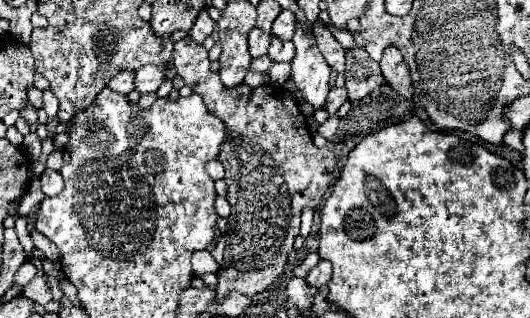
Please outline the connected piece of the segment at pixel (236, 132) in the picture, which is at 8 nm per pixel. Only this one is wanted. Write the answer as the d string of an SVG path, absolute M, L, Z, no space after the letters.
M185 36L183 40L175 44L173 64L177 68L177 74L183 78L183 82L191 86L193 92L203 96L209 112L225 120L225 126L229 132L229 140L225 140L225 144L221 146L219 162L225 166L225 184L229 188L227 200L231 202L231 216L227 220L229 222L229 228L225 234L227 246L225 246L223 266L219 270L219 286L217 286L215 300L223 302L223 298L233 290L252 298L255 294L267 290L283 272L287 264L287 256L293 250L293 240L299 234L301 210L321 204L325 192L331 188L331 182L335 178L337 158L327 146L319 148L313 144L311 132L307 130L305 116L301 112L293 112L297 106L289 98L291 95L288 91L281 90L273 84L265 84L257 88L239 84L235 88L225 88L219 82L219 76L209 70L207 50L189 36Z

